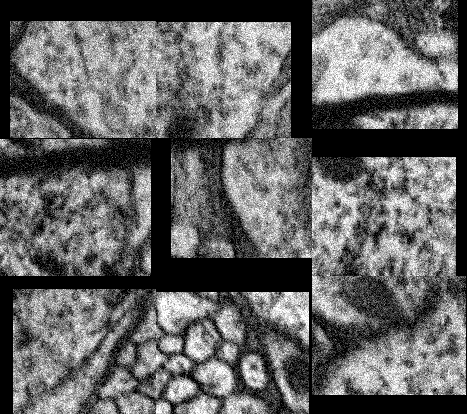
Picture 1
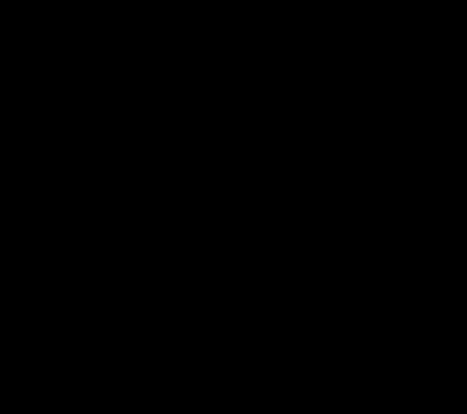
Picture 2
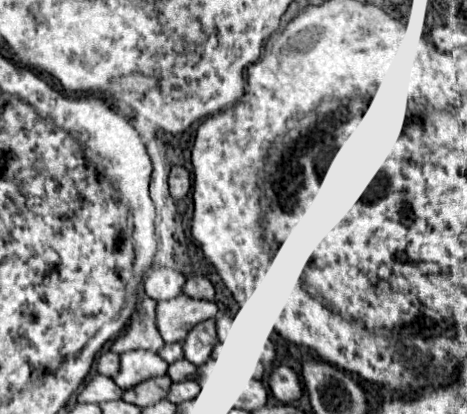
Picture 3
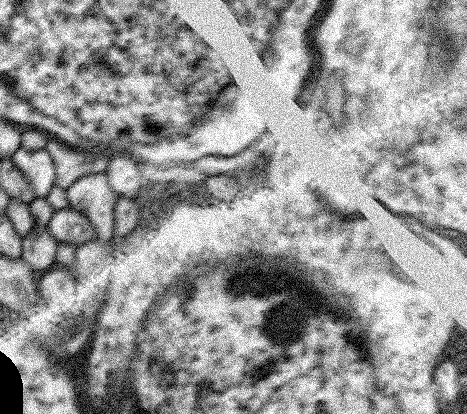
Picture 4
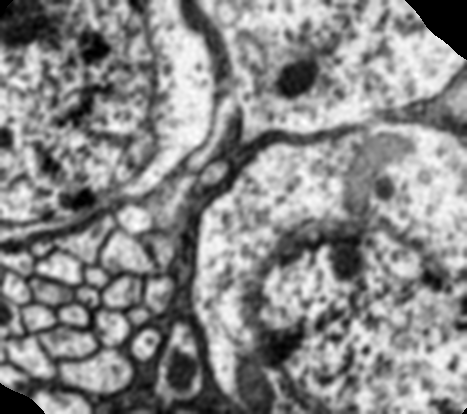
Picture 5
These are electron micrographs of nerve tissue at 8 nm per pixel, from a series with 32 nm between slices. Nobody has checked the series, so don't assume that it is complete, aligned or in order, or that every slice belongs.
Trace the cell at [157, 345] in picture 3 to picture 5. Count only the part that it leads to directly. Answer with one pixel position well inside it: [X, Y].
[84, 244]

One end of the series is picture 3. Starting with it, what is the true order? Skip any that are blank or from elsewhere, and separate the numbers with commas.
3, 4, 1, 5

